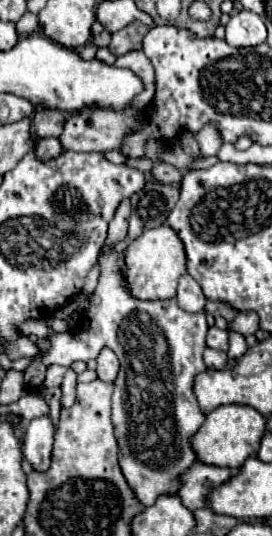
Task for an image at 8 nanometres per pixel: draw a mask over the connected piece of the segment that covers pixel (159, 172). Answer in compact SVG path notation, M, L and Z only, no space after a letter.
M157 164L153 170L153 178L159 184L169 184L173 188L181 188L181 180L183 180L183 172L171 164Z

